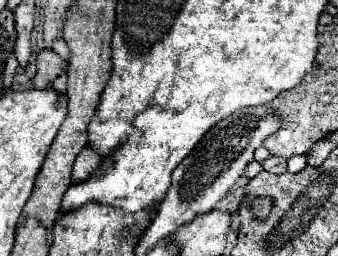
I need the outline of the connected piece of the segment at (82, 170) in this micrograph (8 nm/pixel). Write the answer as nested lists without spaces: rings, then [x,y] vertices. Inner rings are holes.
[[[85,147],[79,157],[75,159],[75,165],[73,165],[73,181],[83,181],[95,167],[97,167],[97,153],[93,153],[93,149]]]

